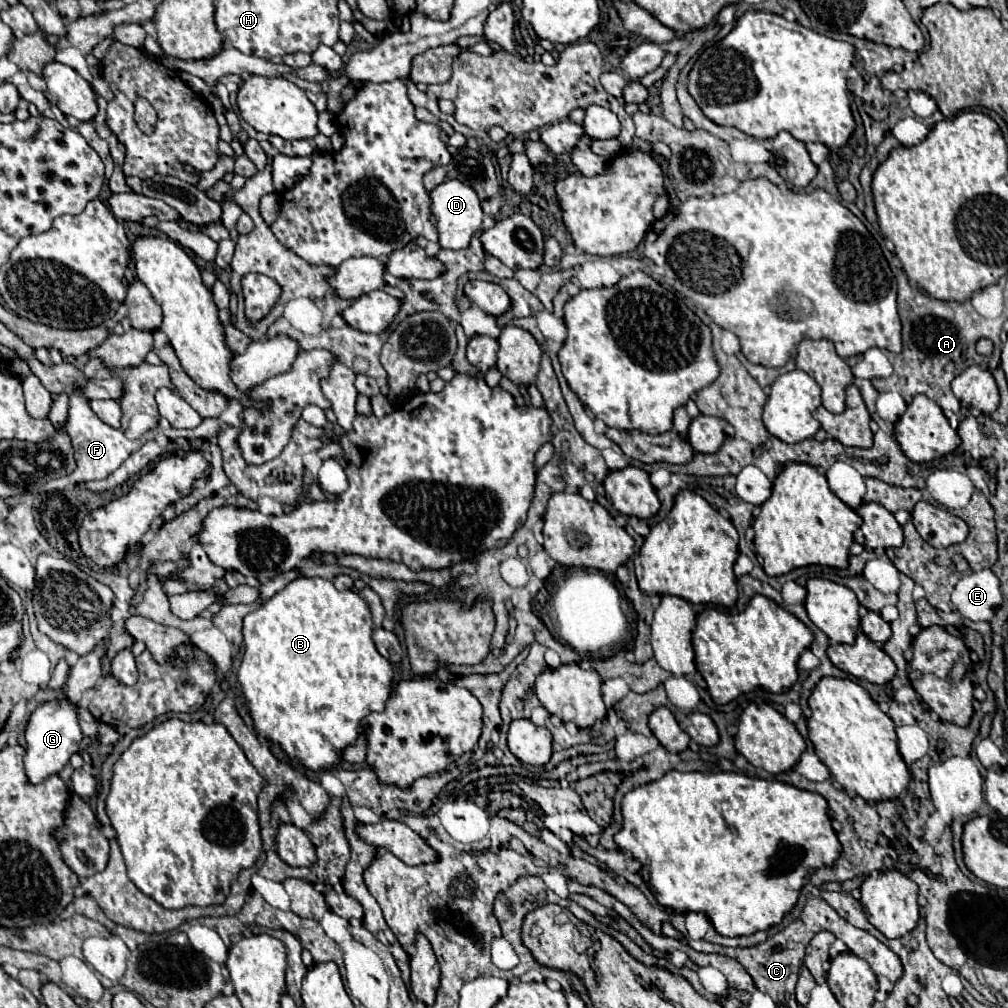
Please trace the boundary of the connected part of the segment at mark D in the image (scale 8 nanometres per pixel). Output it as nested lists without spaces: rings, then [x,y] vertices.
[[[449,178],[443,184],[439,184],[437,188],[433,188],[429,192],[429,196],[431,196],[431,216],[433,216],[437,232],[439,232],[441,248],[449,248],[449,250],[467,248],[471,236],[477,230],[481,230],[481,220],[483,220],[483,210],[481,210],[475,188],[457,178]]]

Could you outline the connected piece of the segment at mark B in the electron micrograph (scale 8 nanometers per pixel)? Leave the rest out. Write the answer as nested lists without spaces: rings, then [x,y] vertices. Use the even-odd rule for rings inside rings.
[[[297,578],[291,584],[287,584],[281,592],[277,592],[271,600],[261,604],[255,612],[247,614],[245,620],[243,620],[245,652],[243,652],[243,662],[241,662],[237,678],[239,678],[239,684],[241,684],[243,694],[247,698],[247,708],[253,716],[257,732],[261,736],[265,736],[267,740],[279,744],[289,758],[297,758],[309,770],[321,770],[321,768],[327,768],[327,766],[333,766],[335,762],[339,762],[341,760],[341,750],[357,740],[361,718],[367,716],[369,712],[383,712],[385,700],[391,692],[393,670],[391,670],[391,664],[377,652],[377,648],[371,640],[371,632],[373,632],[373,620],[371,620],[371,610],[367,606],[367,602],[353,590],[339,592],[333,586],[333,582],[323,580],[323,578]]]

